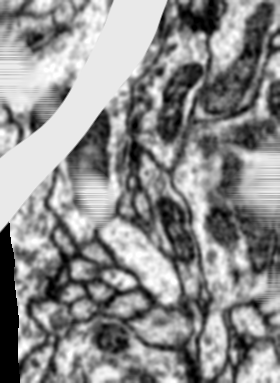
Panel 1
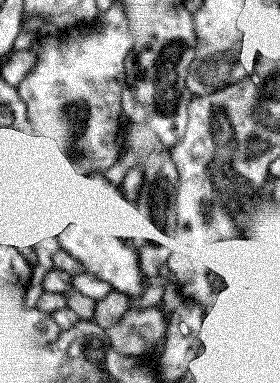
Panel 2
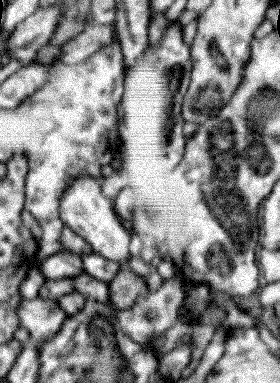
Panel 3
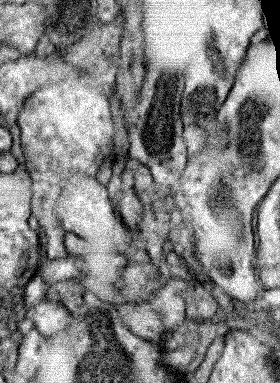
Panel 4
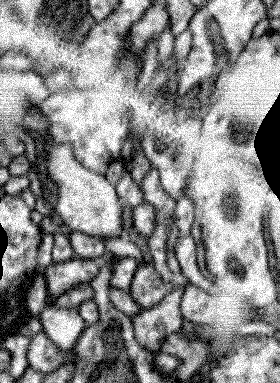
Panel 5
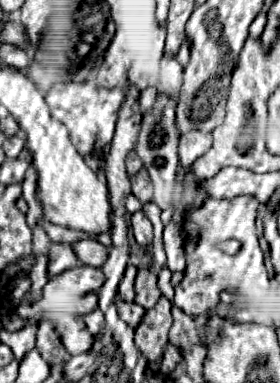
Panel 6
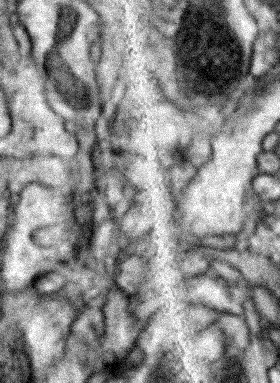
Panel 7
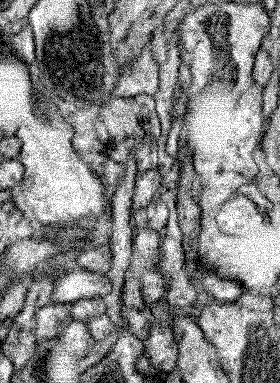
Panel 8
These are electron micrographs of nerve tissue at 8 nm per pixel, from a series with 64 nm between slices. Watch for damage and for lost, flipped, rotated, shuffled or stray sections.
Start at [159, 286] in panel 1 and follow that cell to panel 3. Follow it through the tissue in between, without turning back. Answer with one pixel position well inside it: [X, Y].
[83, 208]

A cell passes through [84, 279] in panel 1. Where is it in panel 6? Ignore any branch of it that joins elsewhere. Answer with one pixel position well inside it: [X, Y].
[83, 281]

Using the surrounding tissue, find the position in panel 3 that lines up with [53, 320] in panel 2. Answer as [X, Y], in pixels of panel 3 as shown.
[53, 304]

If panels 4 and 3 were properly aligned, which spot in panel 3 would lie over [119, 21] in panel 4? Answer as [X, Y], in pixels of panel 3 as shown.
[120, 23]

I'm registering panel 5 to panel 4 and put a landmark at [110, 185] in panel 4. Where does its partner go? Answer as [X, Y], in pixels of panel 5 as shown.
[119, 184]

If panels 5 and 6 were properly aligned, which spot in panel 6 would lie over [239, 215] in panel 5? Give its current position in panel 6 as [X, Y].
[230, 217]

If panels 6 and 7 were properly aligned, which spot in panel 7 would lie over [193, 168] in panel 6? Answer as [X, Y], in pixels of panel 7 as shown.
[82, 153]

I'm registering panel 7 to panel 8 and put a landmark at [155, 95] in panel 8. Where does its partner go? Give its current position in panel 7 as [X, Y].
[124, 83]

